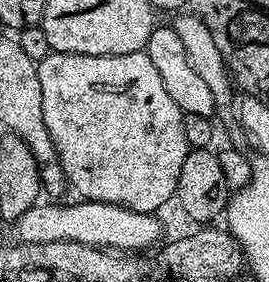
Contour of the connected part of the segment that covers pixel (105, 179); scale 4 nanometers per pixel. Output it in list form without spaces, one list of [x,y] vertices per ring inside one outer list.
[[[52,51],[37,64],[41,79],[41,111],[45,115],[45,127],[55,144],[58,164],[60,166],[63,164],[63,173],[67,176],[68,183],[80,193],[78,196],[88,201],[123,205],[135,212],[158,214],[160,212],[158,209],[170,197],[172,200],[176,196],[175,188],[181,179],[181,166],[185,164],[185,155],[189,151],[189,146],[185,139],[183,113],[177,107],[177,103],[173,103],[173,98],[166,93],[164,85],[161,84],[161,75],[157,75],[157,67],[153,67],[153,59],[149,59],[149,55],[145,51],[129,55],[113,55],[112,57]]]

